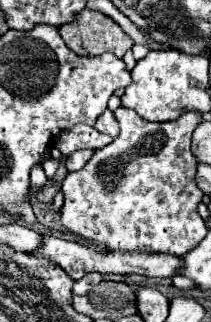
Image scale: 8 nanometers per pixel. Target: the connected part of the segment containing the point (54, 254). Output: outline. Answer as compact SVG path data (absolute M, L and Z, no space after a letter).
M44 236L44 246L36 252L36 256L44 256L56 264L60 264L60 268L72 278L72 280L80 280L84 274L90 272L98 272L98 274L142 274L142 276L158 276L158 278L172 278L176 276L176 270L180 270L180 256L174 254L124 254L124 252L116 252L116 250L104 250L98 252L94 248L88 248L84 244L72 242L72 240L62 240L62 238L54 238L54 236Z

